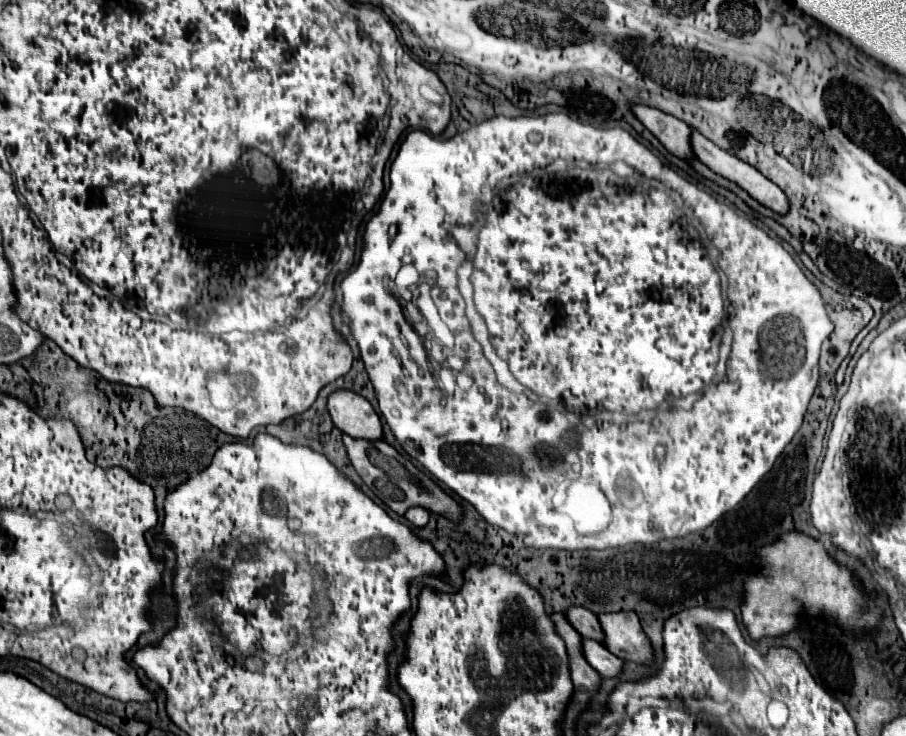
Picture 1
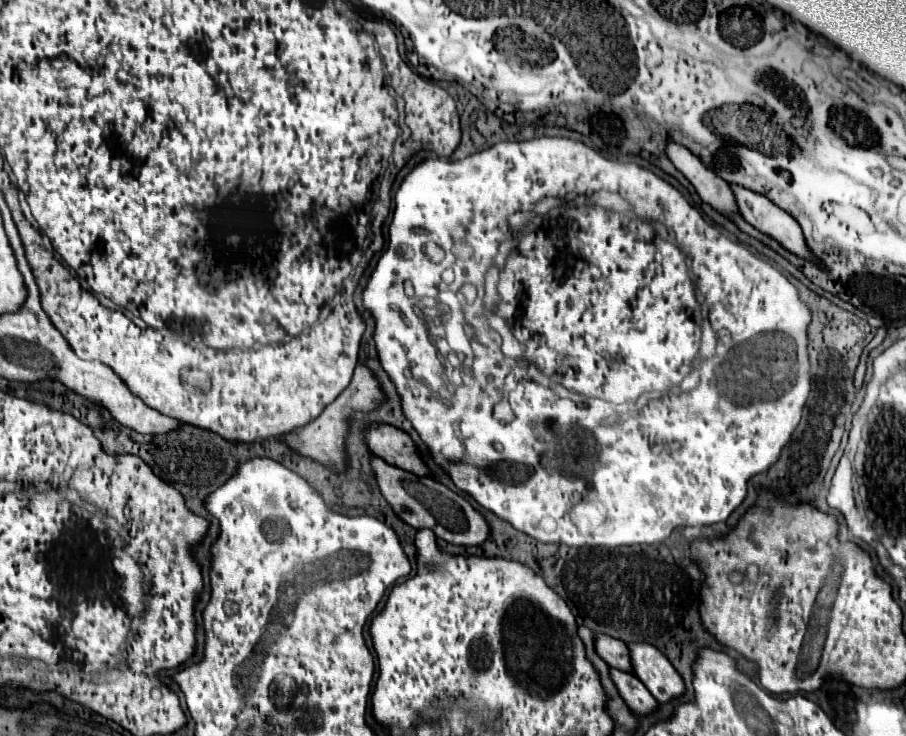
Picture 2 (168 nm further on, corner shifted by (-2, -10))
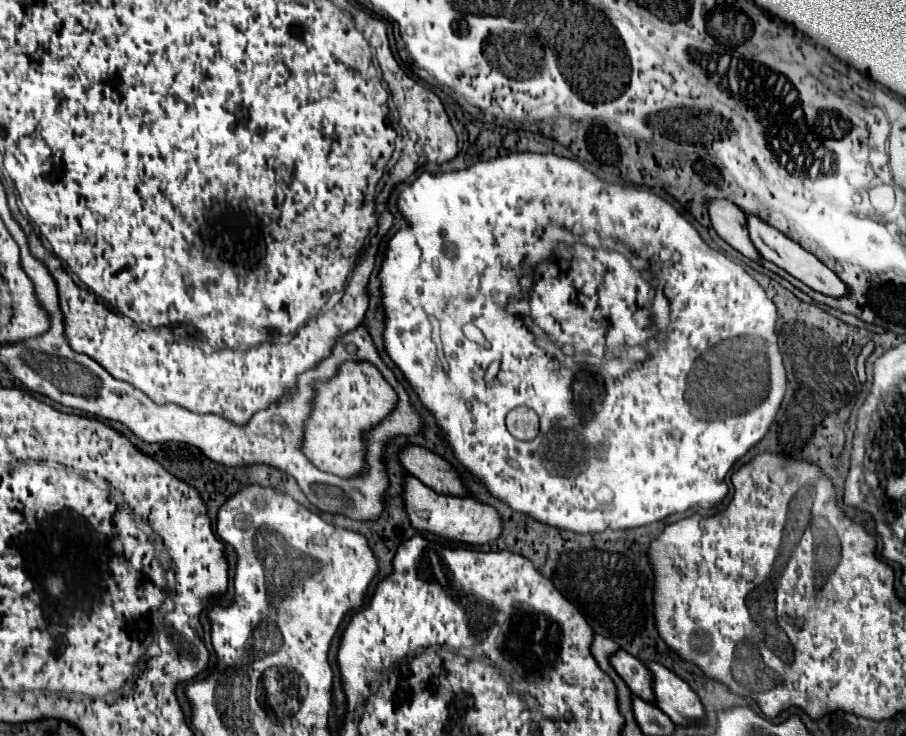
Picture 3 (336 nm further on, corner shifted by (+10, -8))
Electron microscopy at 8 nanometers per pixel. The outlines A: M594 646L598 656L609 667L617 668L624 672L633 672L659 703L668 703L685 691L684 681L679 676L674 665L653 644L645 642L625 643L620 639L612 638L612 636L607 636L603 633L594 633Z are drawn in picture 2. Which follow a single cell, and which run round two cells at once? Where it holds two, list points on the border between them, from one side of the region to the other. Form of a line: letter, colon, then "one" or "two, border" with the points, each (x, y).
A: two, border (627, 643), (626, 647), (632, 671)

